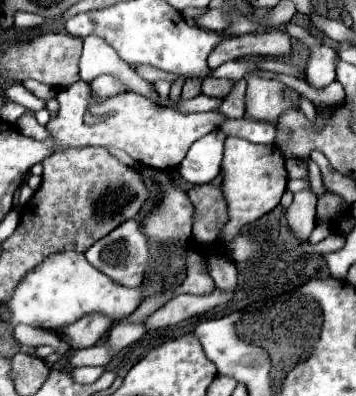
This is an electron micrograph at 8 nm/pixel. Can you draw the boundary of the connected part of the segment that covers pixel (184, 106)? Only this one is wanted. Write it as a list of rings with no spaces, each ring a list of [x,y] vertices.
[[[199,94],[194,98],[184,101],[182,98],[175,103],[179,111],[183,114],[208,112],[216,110],[221,104],[222,100],[218,98],[209,98],[204,94]]]

